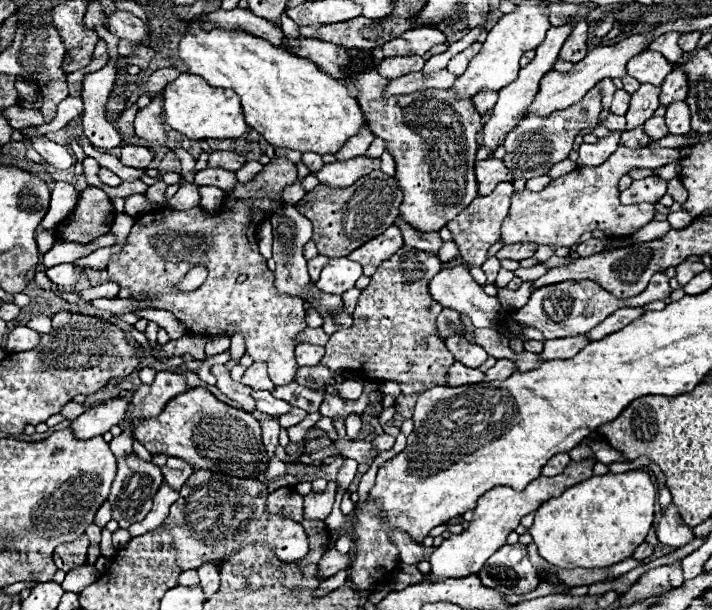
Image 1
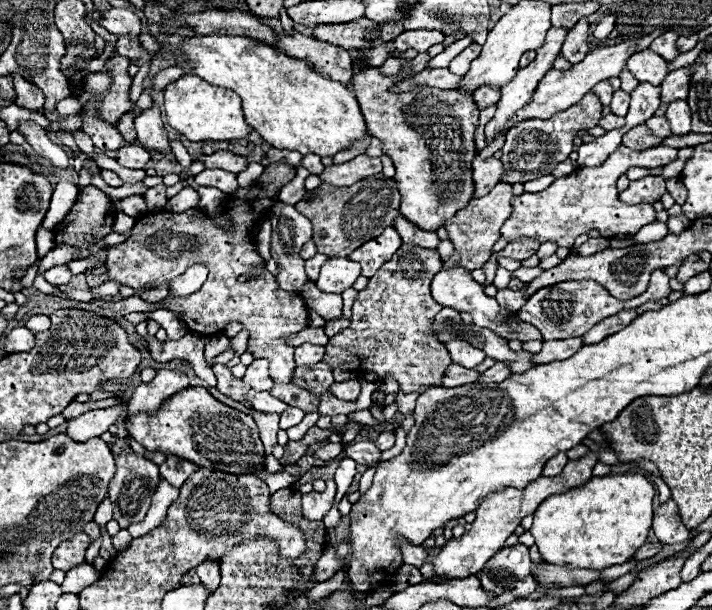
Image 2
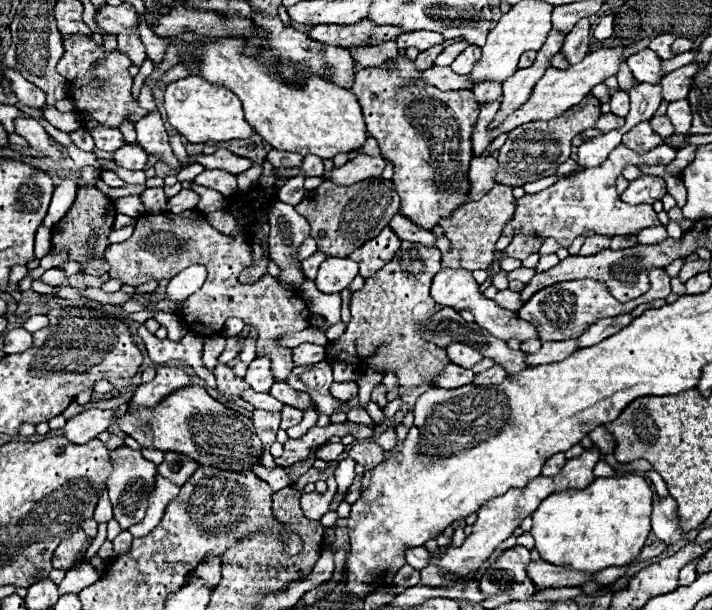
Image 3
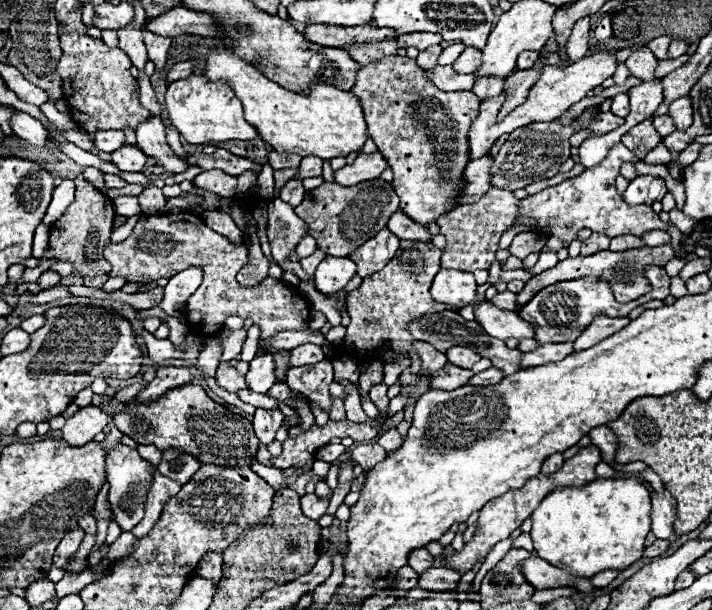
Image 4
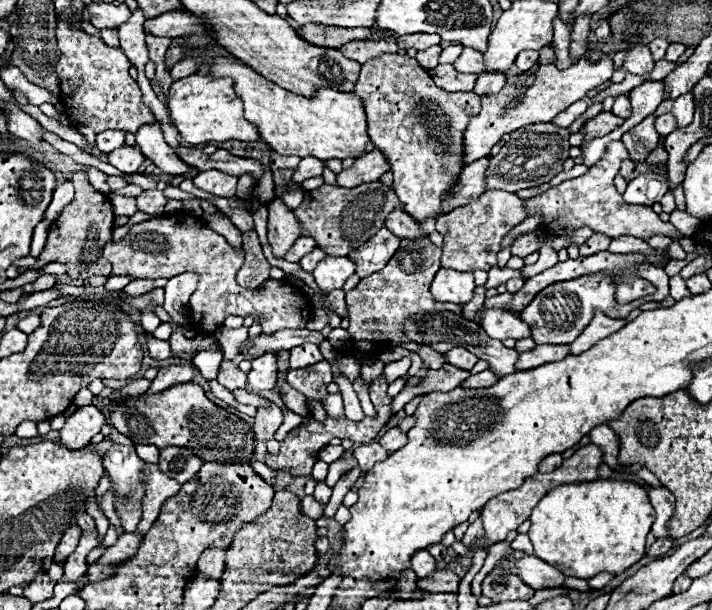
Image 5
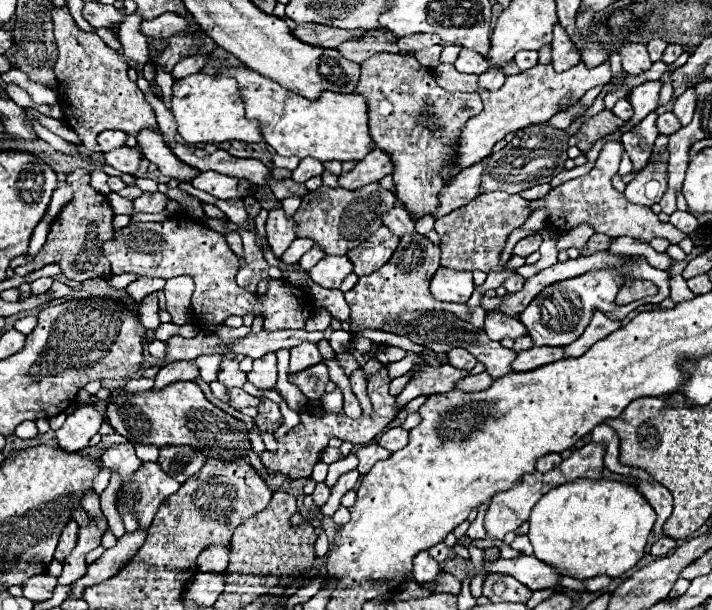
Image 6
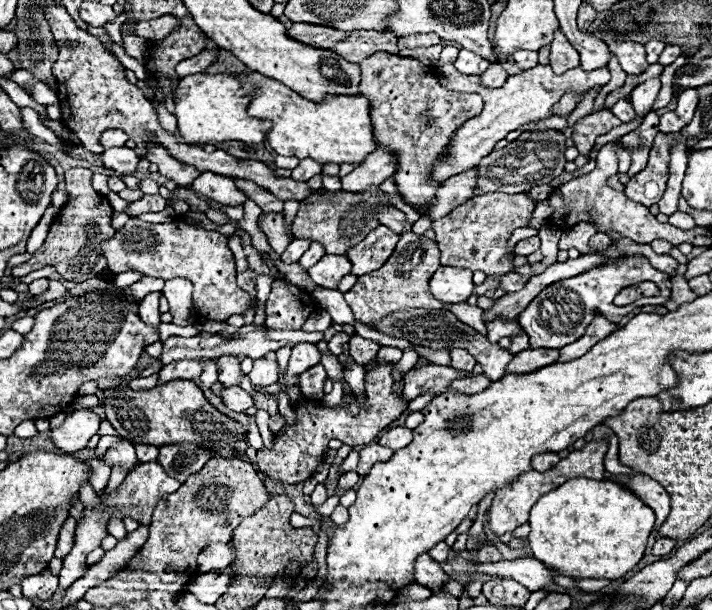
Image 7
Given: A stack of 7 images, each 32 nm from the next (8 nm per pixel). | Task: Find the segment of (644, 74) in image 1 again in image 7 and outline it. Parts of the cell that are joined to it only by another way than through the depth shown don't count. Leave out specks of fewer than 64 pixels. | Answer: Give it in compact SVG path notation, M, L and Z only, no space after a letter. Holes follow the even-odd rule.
M606 40L606 44L626 74L642 74L648 68L644 44L636 44L632 40Z

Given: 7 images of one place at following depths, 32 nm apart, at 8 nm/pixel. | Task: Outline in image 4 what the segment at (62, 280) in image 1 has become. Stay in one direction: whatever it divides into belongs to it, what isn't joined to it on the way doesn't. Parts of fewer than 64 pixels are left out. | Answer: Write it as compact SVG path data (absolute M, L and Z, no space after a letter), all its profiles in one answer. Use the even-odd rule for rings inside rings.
M44 272L40 278L38 278L38 286L40 288L54 288L56 284L60 284L60 274L56 272Z

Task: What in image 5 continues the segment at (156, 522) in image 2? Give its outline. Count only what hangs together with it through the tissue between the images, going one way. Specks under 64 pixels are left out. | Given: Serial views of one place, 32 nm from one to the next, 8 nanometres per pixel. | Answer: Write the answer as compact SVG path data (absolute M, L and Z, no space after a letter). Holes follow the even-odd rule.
M156 464L144 466L144 498L142 498L142 520L138 524L138 532L146 534L154 524L160 506L180 490L176 480L168 478L160 472Z

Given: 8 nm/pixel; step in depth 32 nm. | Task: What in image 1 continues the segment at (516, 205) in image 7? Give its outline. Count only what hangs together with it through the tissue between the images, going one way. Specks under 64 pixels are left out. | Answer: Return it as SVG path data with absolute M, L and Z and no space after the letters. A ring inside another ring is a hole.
M500 182L492 190L492 194L474 198L470 202L470 206L466 206L452 222L446 224L446 228L452 232L452 238L458 246L458 258L464 260L464 266L468 266L468 268L482 266L488 260L490 246L500 240L500 222L504 222L504 218L508 216L512 192L514 192L514 188L510 182Z

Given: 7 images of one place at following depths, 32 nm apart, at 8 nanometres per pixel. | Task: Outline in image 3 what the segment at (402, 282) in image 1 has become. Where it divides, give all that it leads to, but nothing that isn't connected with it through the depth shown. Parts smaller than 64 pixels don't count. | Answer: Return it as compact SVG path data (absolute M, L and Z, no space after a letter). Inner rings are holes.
M402 242L396 256L352 294L352 320L348 324L348 330L338 340L328 344L326 360L346 360L360 370L368 366L376 366L378 372L394 368L400 388L406 390L434 382L450 360L446 356L446 350L414 336L414 328L444 308L436 306L436 302L432 302L430 298L430 284L440 268L438 248L416 246L416 242Z

